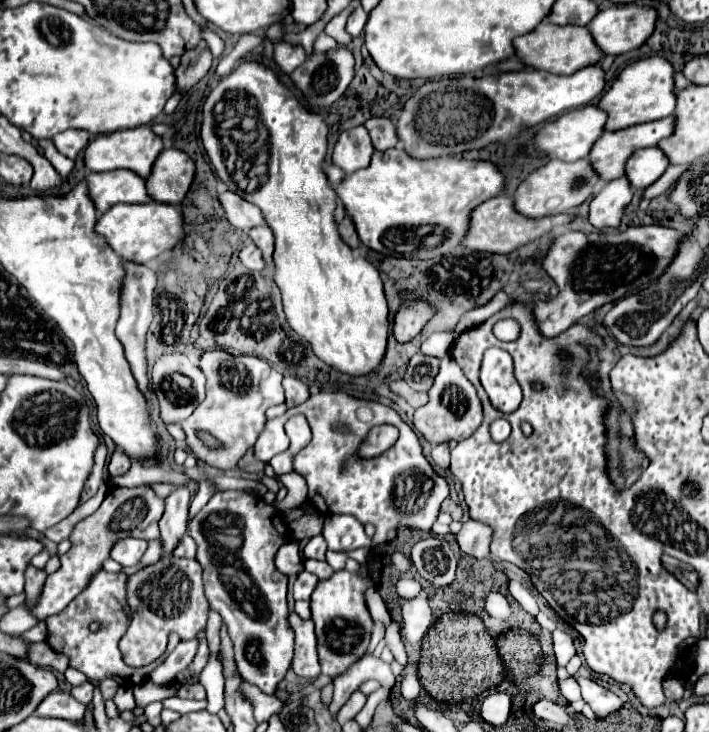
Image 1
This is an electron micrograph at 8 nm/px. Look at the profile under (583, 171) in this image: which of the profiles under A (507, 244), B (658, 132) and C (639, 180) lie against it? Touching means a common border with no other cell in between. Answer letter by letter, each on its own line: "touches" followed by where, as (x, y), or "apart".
A: touches (538, 217)
B: touches (593, 170)
C: apart

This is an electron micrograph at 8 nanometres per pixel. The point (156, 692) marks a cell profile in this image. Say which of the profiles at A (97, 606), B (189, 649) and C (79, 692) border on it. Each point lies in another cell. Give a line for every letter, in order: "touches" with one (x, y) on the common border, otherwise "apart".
A: touches (140, 682)
B: touches (160, 683)
C: apart

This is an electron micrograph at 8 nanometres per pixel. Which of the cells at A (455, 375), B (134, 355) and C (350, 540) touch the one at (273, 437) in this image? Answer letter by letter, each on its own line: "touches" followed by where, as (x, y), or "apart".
A: touches (416, 432)
B: apart
C: touches (345, 514)

